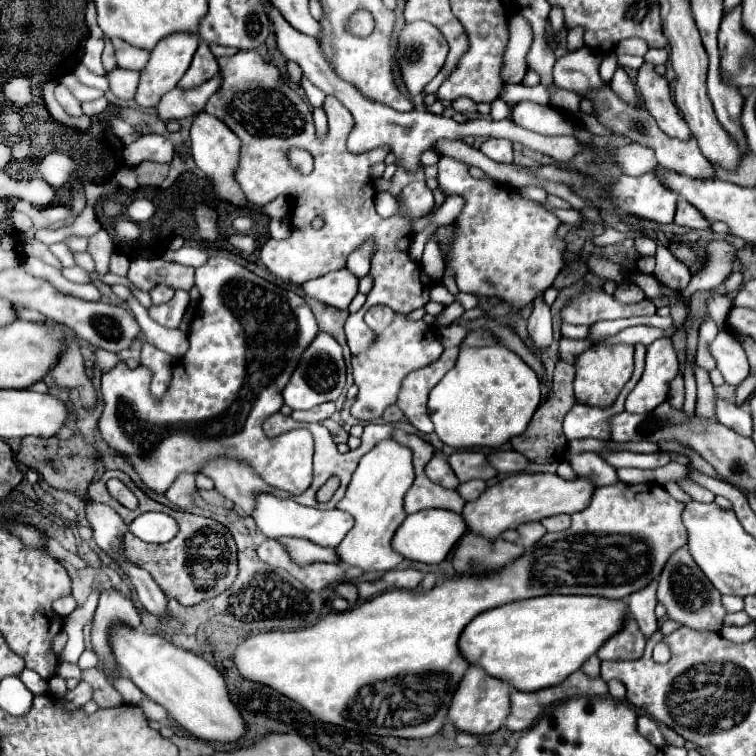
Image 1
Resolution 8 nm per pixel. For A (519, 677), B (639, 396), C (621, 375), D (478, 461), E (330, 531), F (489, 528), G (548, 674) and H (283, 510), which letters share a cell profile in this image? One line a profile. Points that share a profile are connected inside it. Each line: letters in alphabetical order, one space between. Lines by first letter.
A G
B
C
D
E H
F

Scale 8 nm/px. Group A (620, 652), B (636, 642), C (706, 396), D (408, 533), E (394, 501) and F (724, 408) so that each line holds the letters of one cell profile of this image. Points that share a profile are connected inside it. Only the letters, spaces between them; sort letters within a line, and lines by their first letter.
A B
C
D
E
F

